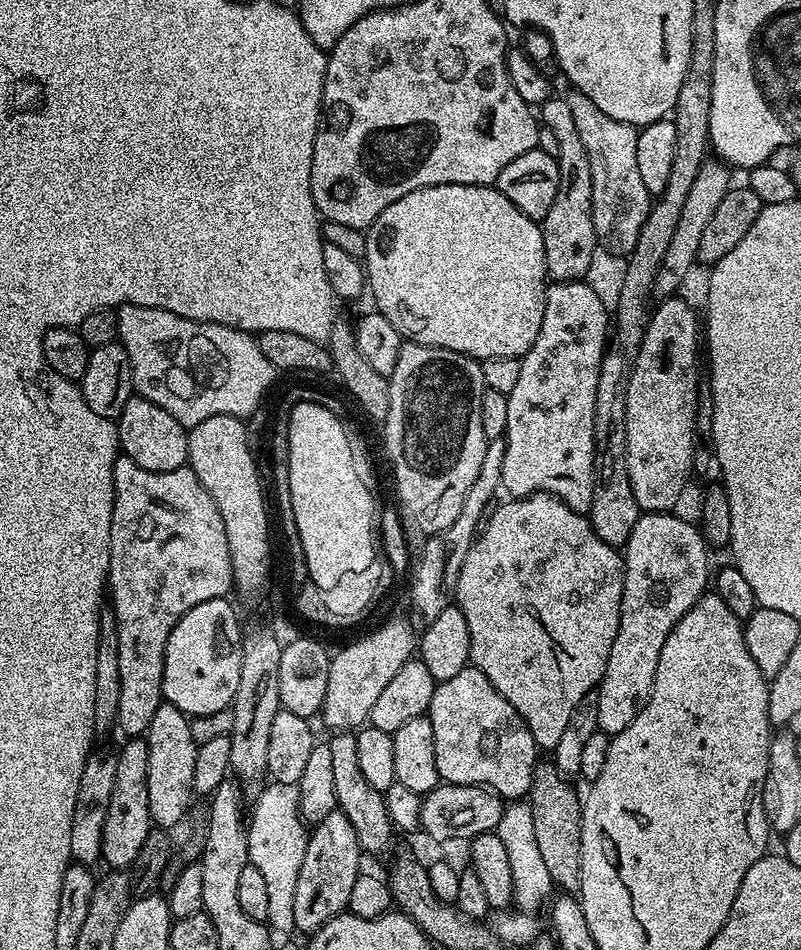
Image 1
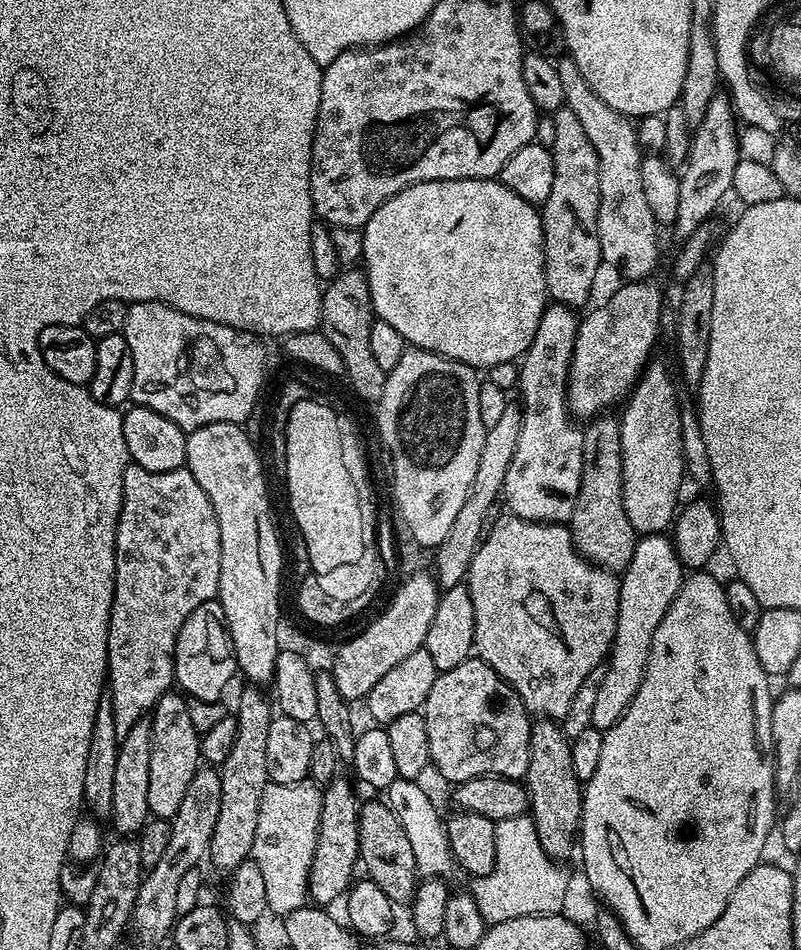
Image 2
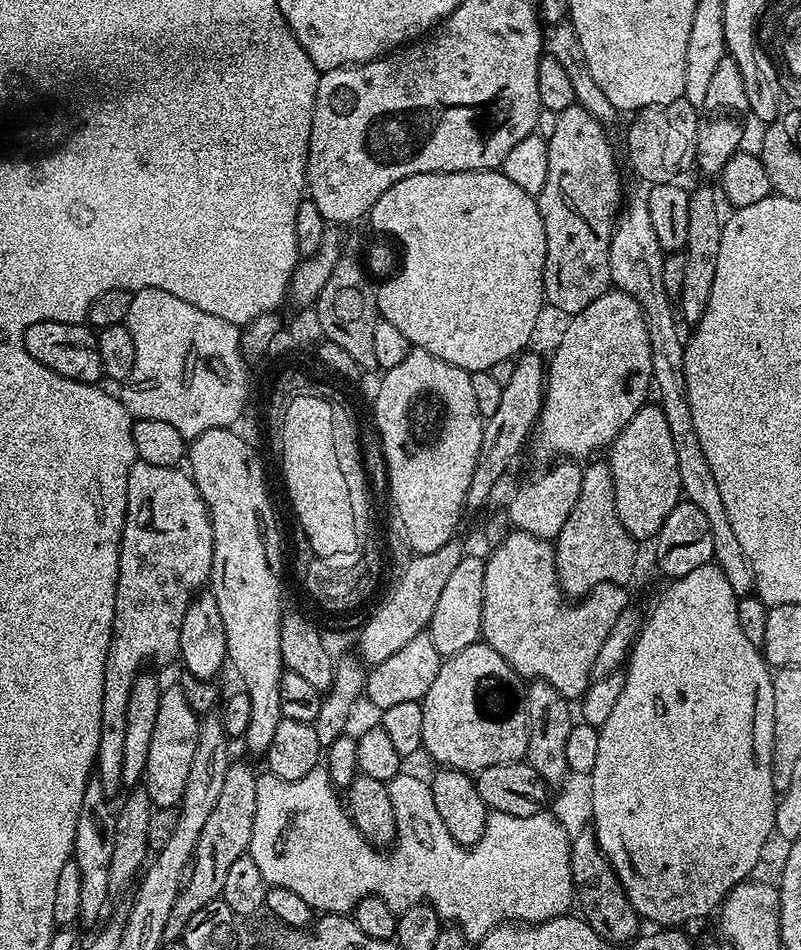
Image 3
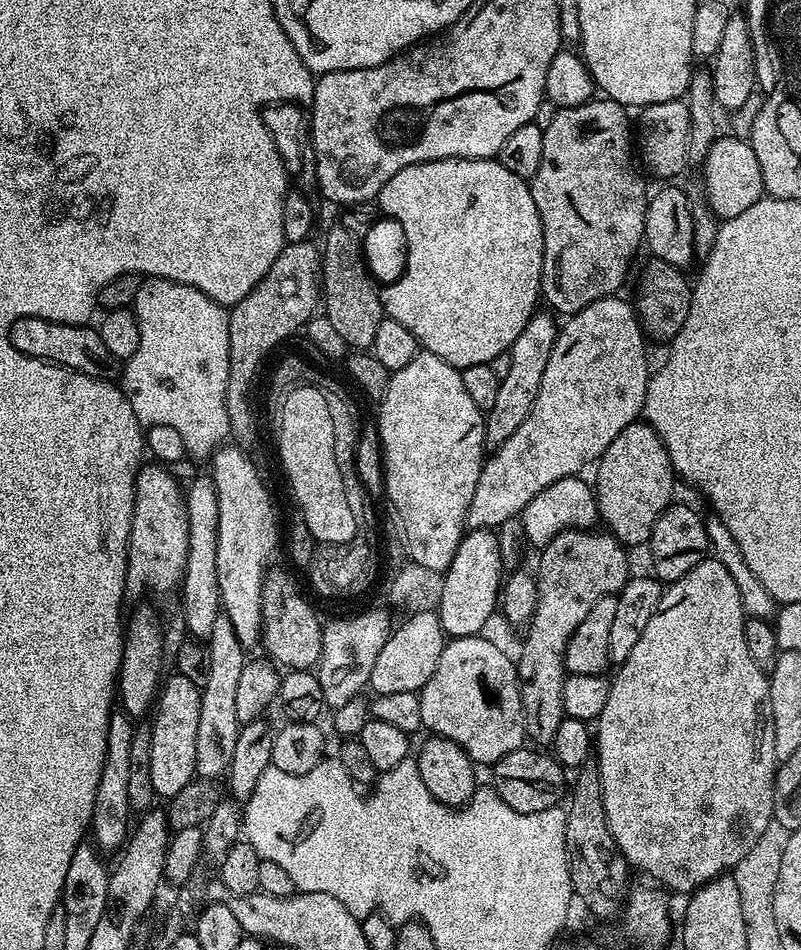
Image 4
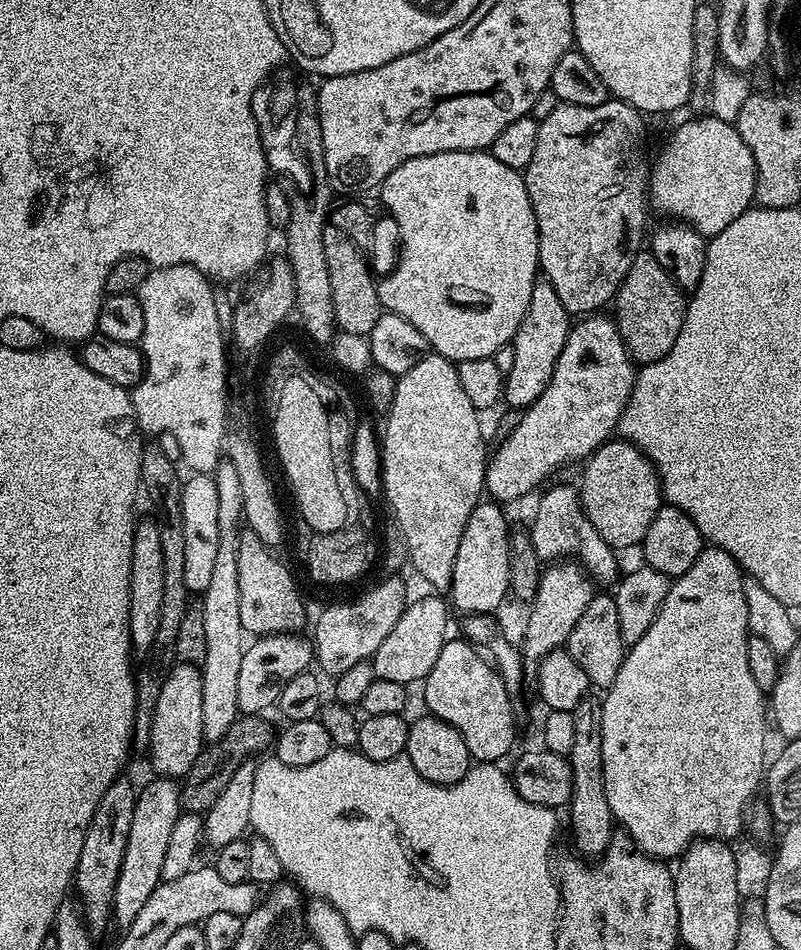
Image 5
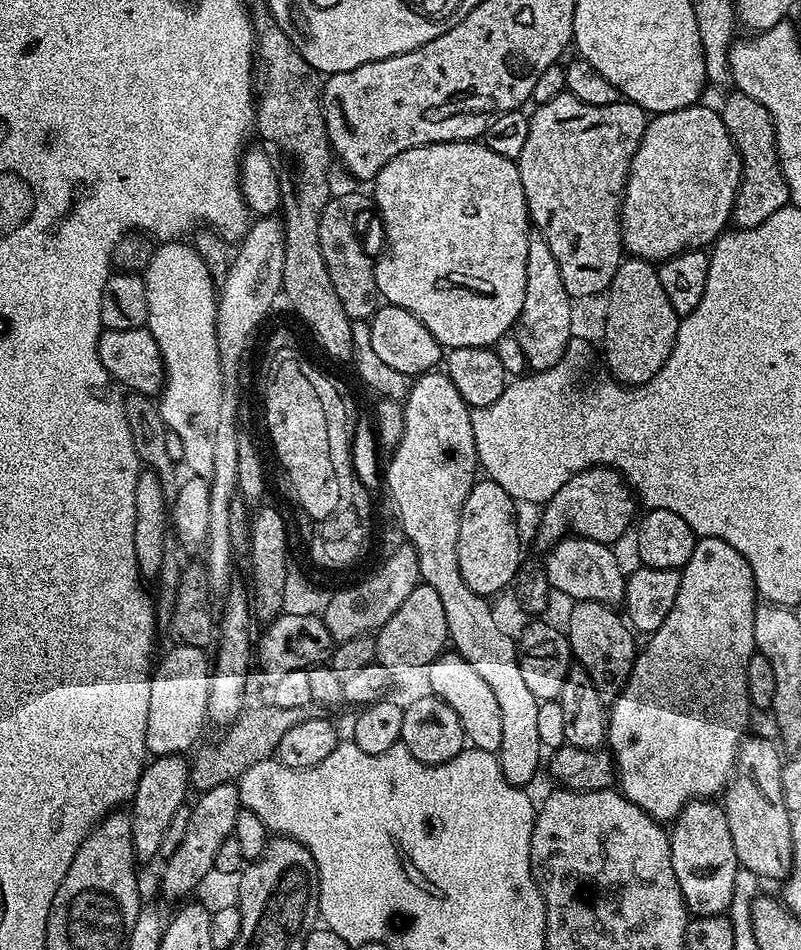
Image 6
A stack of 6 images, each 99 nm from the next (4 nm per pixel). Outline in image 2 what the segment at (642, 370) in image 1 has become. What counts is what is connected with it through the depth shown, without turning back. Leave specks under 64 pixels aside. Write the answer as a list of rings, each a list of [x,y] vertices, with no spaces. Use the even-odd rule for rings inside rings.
[[[652,362],[644,369],[623,405],[624,416],[619,417],[622,438],[622,504],[626,506],[626,516],[630,518],[630,524],[637,534],[667,533],[678,515],[680,487],[686,481],[681,403],[681,397],[676,397],[676,384],[667,366]]]

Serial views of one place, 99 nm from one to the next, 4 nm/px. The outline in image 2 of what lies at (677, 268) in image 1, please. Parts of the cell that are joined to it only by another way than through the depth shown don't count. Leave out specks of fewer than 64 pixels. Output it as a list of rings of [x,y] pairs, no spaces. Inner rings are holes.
[[[718,94],[706,106],[706,114],[700,124],[695,125],[688,148],[688,157],[683,165],[684,172],[679,173],[678,218],[674,231],[680,238],[687,238],[698,230],[698,226],[709,223],[716,207],[724,200],[724,195],[732,192],[734,166],[738,166],[740,157],[740,137],[738,135],[738,117],[732,101],[727,95]],[[649,278],[621,283],[621,288],[605,304],[598,305],[588,317],[580,320],[568,371],[568,410],[573,417],[593,418],[612,410],[616,403],[619,405],[631,393],[644,369],[648,367],[648,355],[656,344],[656,335],[660,332],[660,315],[664,312],[664,296],[654,281]]]

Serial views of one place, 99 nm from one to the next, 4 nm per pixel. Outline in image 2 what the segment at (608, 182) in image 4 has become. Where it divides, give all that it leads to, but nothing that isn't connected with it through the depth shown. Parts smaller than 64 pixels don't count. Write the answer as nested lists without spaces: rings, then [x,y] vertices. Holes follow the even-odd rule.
[[[567,106],[559,108],[552,116],[555,125],[555,141],[552,147],[554,158],[554,186],[550,190],[550,198],[542,205],[544,221],[544,277],[548,287],[548,296],[557,304],[566,304],[569,308],[579,309],[579,304],[588,300],[592,287],[596,284],[596,275],[602,269],[600,259],[600,239],[598,238],[598,154],[594,146],[590,146],[590,138],[586,138],[586,130],[582,122],[578,122],[578,114]]]

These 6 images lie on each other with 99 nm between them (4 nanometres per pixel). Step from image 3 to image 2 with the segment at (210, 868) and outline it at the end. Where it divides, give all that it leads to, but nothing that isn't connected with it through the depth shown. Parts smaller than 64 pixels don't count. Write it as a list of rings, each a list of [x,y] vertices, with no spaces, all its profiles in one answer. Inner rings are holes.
[[[246,686],[241,692],[236,708],[234,706],[237,728],[233,749],[218,770],[222,798],[216,806],[218,817],[208,843],[206,860],[207,863],[210,862],[211,868],[222,873],[222,876],[231,875],[234,869],[251,857],[262,794],[270,782],[266,766],[266,745],[272,706],[261,692],[263,691],[256,686]]]

